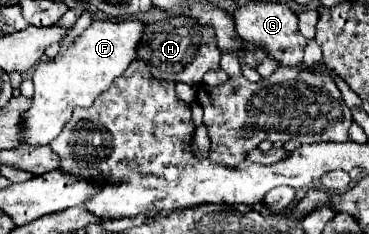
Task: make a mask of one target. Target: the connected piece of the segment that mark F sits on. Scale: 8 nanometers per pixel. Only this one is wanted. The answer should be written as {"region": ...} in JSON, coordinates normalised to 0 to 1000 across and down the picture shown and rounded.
{"region":[[[249,94],[190,197],[168,197],[152,248],[114,256],[92,299],[98,393],[87,410],[87,453],[54,496],[60,624],[125,624],[146,581],[163,573],[168,538],[184,521],[201,453],[249,453],[266,402],[298,376],[304,342],[320,333],[341,274],[369,248],[369,188],[390,103],[358,94]]]}

